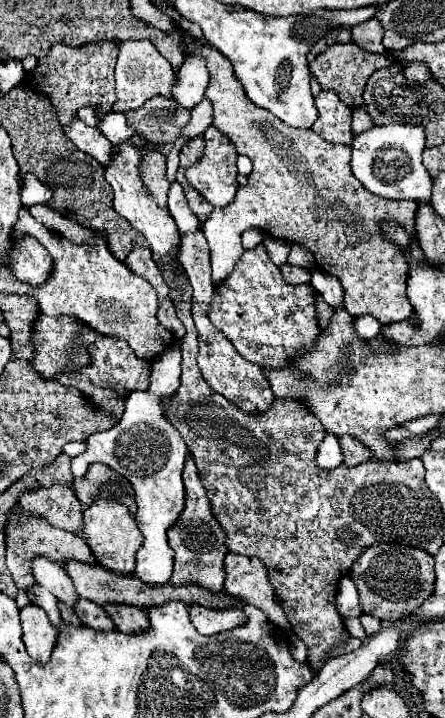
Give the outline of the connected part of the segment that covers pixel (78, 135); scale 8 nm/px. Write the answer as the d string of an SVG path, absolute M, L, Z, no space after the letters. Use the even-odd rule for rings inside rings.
M75 119L71 125L65 125L65 135L75 143L77 149L95 157L103 167L113 159L113 143L95 127L87 127L81 119Z

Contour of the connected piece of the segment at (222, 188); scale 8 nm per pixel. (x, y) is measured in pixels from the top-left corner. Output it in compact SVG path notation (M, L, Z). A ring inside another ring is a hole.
M209 127L209 129L203 133L203 137L205 137L203 157L201 157L195 165L191 165L191 167L187 169L185 177L187 177L187 181L189 181L215 209L227 207L227 205L233 203L235 191L237 191L237 187L239 187L239 183L237 183L237 167L235 167L237 151L235 151L233 143L231 143L225 135L221 135L215 127Z

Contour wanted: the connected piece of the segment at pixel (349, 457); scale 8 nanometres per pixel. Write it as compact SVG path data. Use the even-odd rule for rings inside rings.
M343 435L339 437L339 445L341 445L341 451L343 451L343 457L345 457L345 465L347 467L355 467L359 463L365 463L367 459L373 459L375 455L371 455L371 449L365 447L363 443L359 443L359 439L353 439L351 435Z

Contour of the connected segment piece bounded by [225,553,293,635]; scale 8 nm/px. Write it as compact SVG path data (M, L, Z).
M227 553L225 591L231 597L241 597L243 603L259 607L271 619L271 623L293 635L283 609L273 601L275 593L271 591L271 581L267 579L267 567L263 567L263 561L259 561L257 557Z

